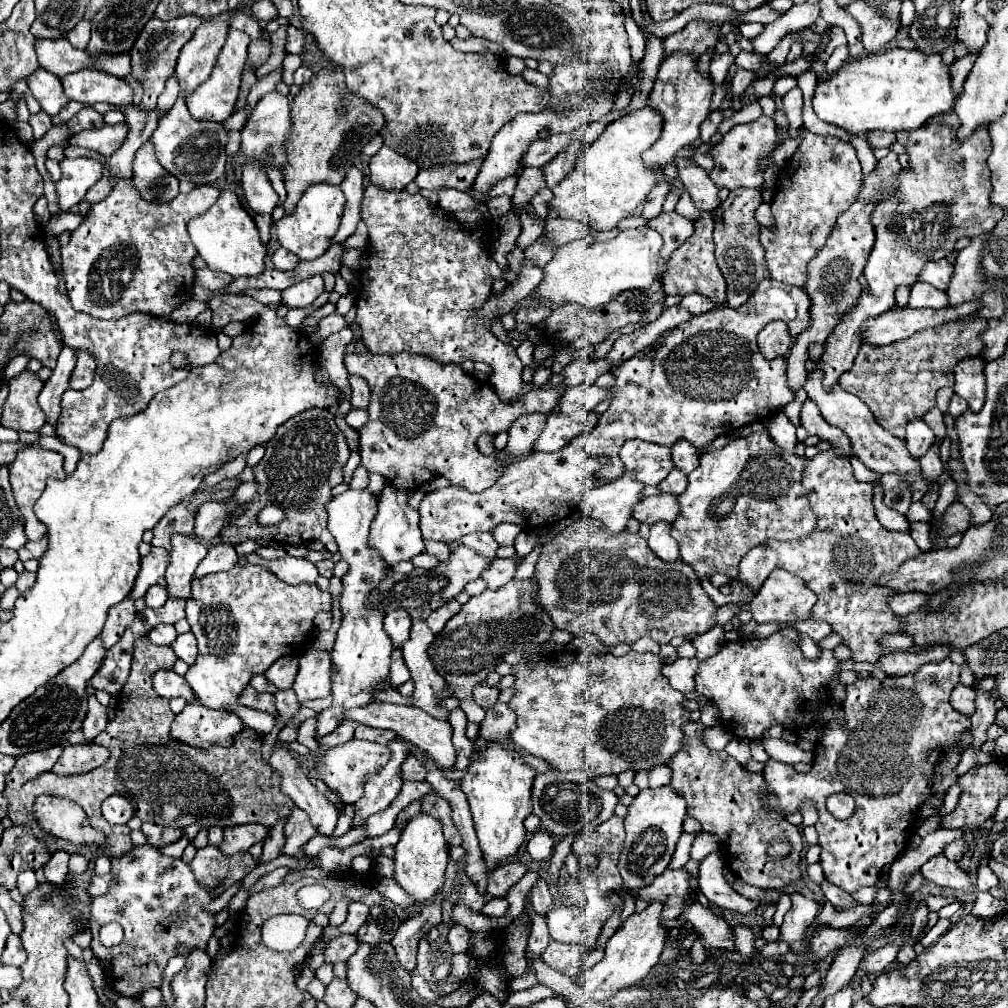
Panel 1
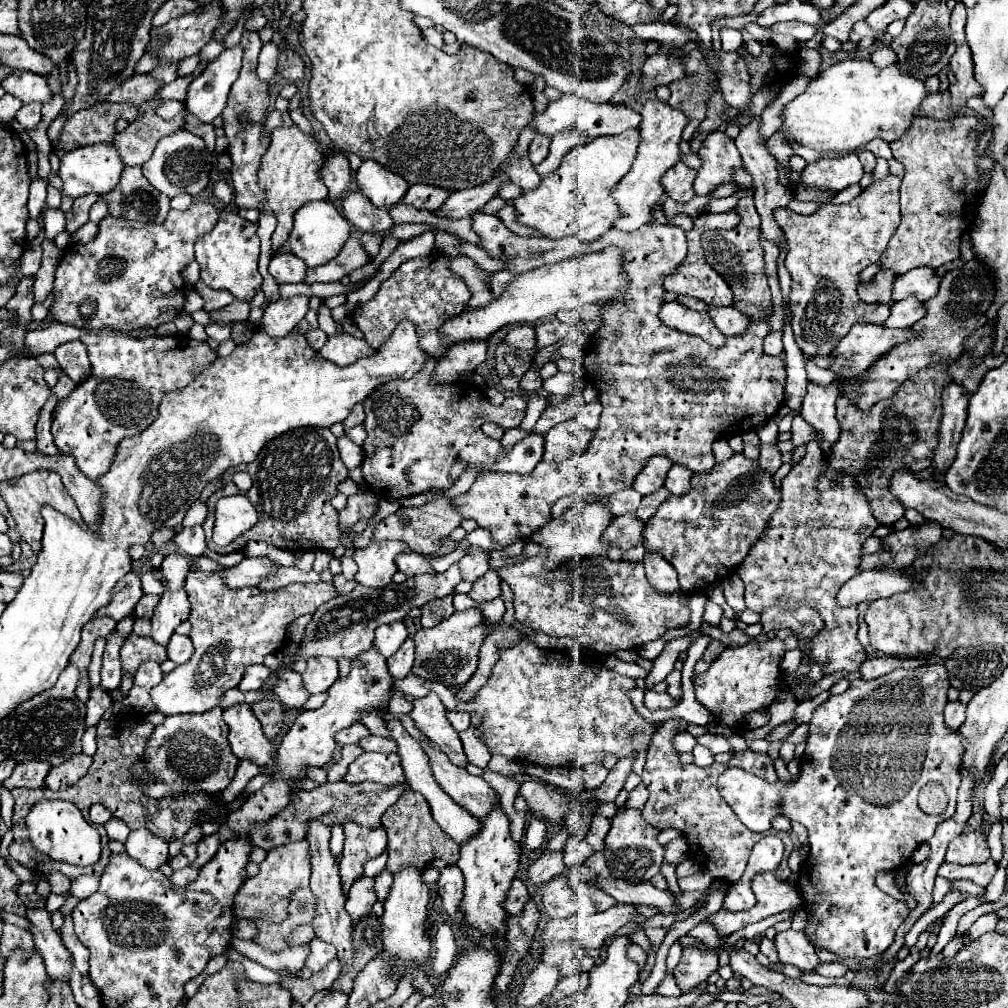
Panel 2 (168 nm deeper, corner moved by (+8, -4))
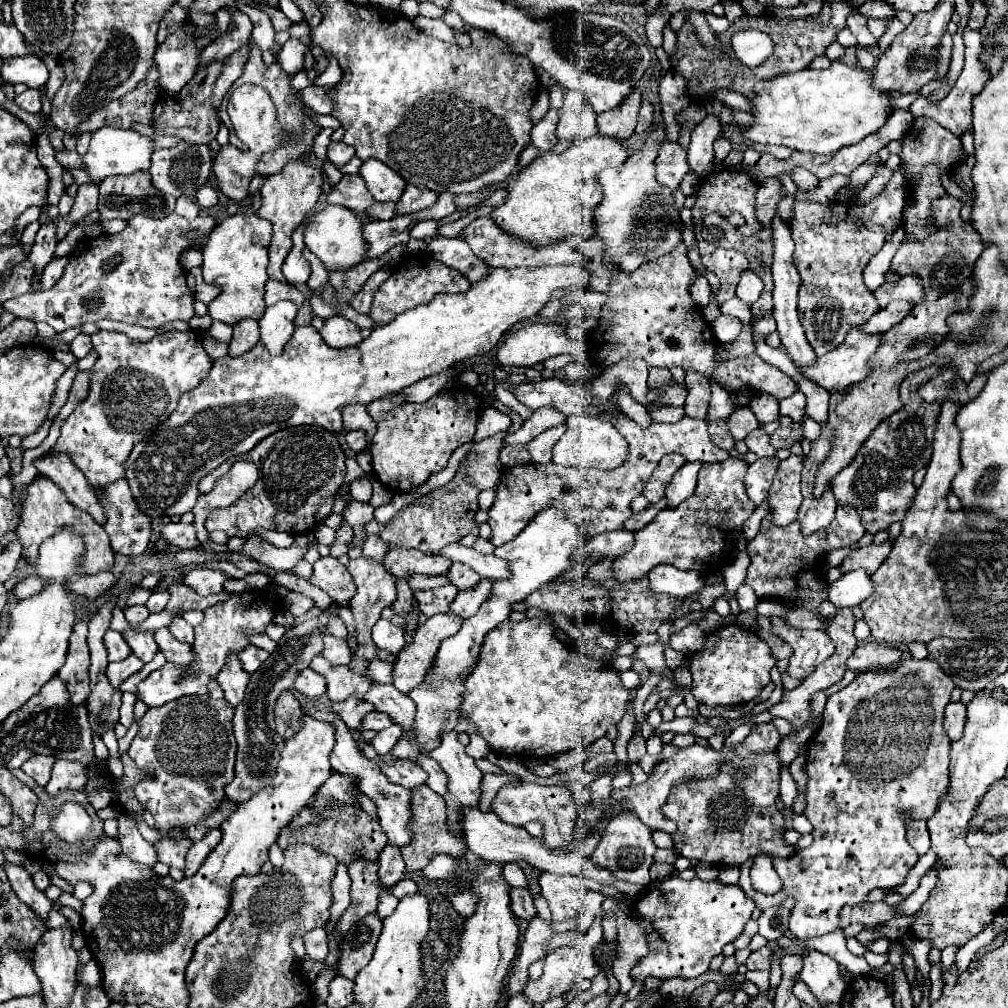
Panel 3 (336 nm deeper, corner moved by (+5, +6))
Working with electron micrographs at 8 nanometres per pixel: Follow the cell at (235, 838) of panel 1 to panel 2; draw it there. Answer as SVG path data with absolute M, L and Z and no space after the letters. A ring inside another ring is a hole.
M215 833L215 835L209 835L209 837L205 835L205 837L197 843L197 857L195 857L195 861L191 861L191 867L201 869L201 867L217 853L221 841L223 841L223 837L219 837L217 833Z

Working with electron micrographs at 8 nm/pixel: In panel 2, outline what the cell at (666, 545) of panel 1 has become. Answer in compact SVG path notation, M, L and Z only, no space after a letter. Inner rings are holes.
M645 555L645 577L651 587L661 595L673 595L679 591L677 573L661 555Z

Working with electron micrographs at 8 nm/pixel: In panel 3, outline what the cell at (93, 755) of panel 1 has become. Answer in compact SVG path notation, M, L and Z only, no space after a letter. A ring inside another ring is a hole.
M58 759L54 763L52 769L52 777L46 785L46 791L50 795L56 795L62 789L80 789L84 787L88 781L86 777L86 765L82 765L80 761L64 761Z

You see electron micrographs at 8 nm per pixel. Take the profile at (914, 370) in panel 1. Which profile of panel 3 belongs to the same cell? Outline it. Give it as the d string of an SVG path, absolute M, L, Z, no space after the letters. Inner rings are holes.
M930 365L906 377L900 391L900 401L904 403L902 409L882 421L882 425L878 425L874 433L864 441L854 461L834 475L834 497L840 505L854 505L858 509L862 525L868 533L878 533L880 529L888 529L892 523L902 521L910 505L914 503L916 487L912 485L912 475L916 469L926 467L930 463L934 425L940 413L938 401L926 403L916 393L916 389L920 383L926 383L928 379L936 377L938 371L938 365Z

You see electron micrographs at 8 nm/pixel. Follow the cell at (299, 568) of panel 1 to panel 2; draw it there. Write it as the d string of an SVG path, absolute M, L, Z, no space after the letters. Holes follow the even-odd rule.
M253 557L253 559L243 559L239 565L229 567L229 569L221 569L217 573L219 573L221 581L229 589L235 591L235 589L259 585L261 575L273 573L277 569L279 569L279 565L275 565L271 559L267 559L267 557Z

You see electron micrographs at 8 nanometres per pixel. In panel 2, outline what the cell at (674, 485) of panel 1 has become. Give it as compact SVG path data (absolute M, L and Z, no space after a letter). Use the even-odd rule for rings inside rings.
M661 487L659 491L655 491L655 493L647 495L647 497L643 497L643 501L641 501L639 509L635 511L635 515L637 515L641 521L649 521L649 519L655 515L657 507L659 507L667 497L669 497L669 495L667 495L665 487Z

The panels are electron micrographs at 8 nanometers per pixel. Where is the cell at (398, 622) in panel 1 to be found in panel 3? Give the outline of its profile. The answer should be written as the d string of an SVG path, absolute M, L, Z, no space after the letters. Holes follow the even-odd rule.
M380 619L374 629L372 629L372 641L376 647L380 649L386 649L394 655L398 655L402 651L402 647L406 645L404 641L404 629L394 625L392 621L388 619Z

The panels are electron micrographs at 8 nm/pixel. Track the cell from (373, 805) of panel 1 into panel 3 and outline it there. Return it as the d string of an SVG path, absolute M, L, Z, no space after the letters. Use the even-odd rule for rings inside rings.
M356 853L352 857L350 865L348 865L348 873L350 873L350 879L352 879L352 885L350 885L352 903L350 903L350 909L338 921L336 939L330 941L330 953L326 957L326 963L330 963L330 965L336 963L338 943L340 943L342 935L350 929L350 925L354 921L358 921L360 917L364 917L368 913L374 913L376 905L378 905L378 895L390 891L390 889L382 889L378 885L378 877L376 877L378 861L368 861L368 859L364 859L362 855Z

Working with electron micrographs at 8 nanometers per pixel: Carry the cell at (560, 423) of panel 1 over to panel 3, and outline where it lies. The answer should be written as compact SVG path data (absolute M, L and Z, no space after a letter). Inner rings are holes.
M570 415L566 419L566 433L558 439L558 443L552 449L552 461L564 467L596 467L596 469L614 469L624 463L626 459L626 439L612 427L610 421L590 415Z

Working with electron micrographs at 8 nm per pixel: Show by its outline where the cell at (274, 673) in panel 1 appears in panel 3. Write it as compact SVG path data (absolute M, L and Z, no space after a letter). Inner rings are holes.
M308 667L308 669L304 669L302 673L298 673L298 677L296 677L296 681L294 681L294 689L296 689L298 693L314 699L314 697L320 697L320 695L326 693L326 681L324 681L322 675L314 673L314 671Z

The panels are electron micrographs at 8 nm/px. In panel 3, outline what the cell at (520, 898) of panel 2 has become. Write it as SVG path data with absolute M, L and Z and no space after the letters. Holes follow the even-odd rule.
M514 887L510 891L510 899L512 899L510 907L518 919L532 919L536 915L534 899L526 887Z

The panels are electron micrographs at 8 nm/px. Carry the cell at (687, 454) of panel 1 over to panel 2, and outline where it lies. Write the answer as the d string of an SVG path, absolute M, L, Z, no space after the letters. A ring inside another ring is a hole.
M673 465L669 475L667 475L667 481L665 481L665 489L671 493L671 495L685 495L689 489L691 489L691 471L687 471L687 467L683 465Z

